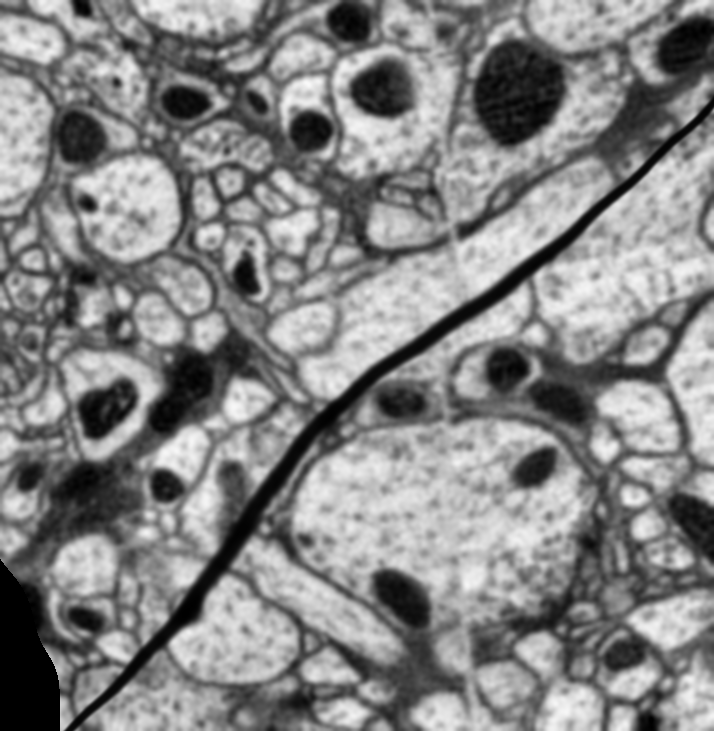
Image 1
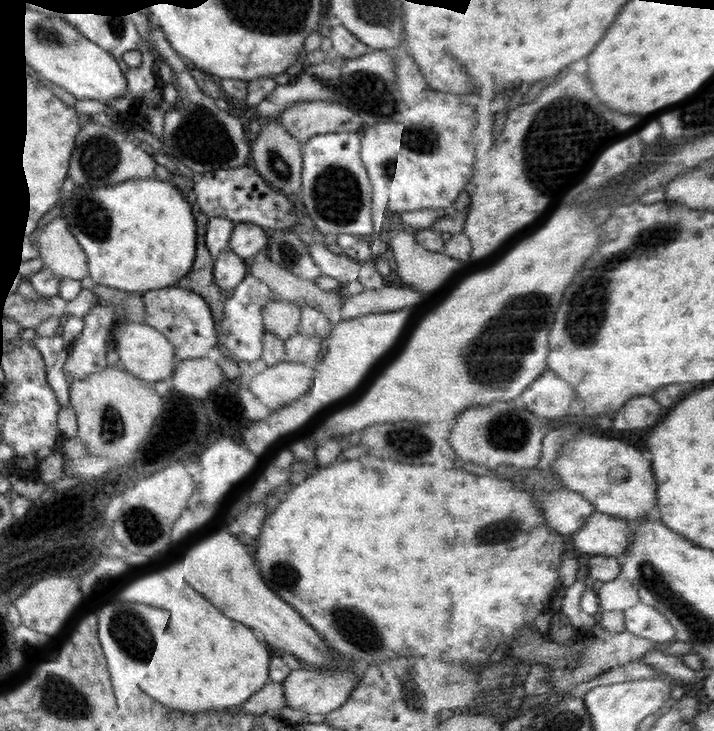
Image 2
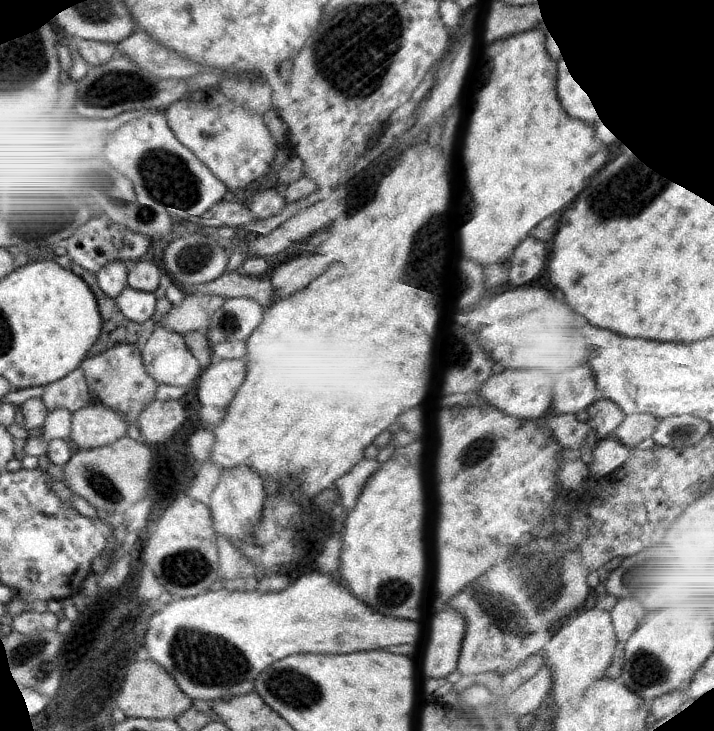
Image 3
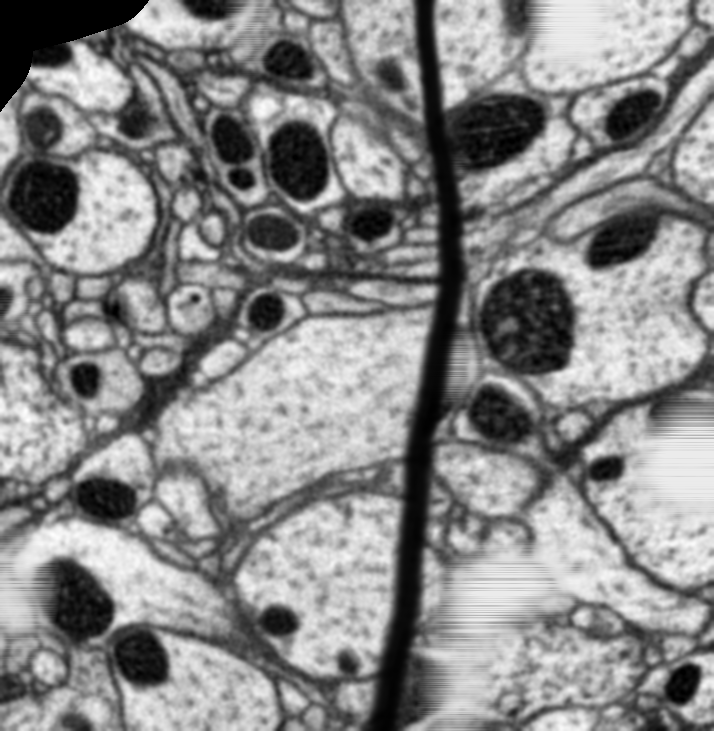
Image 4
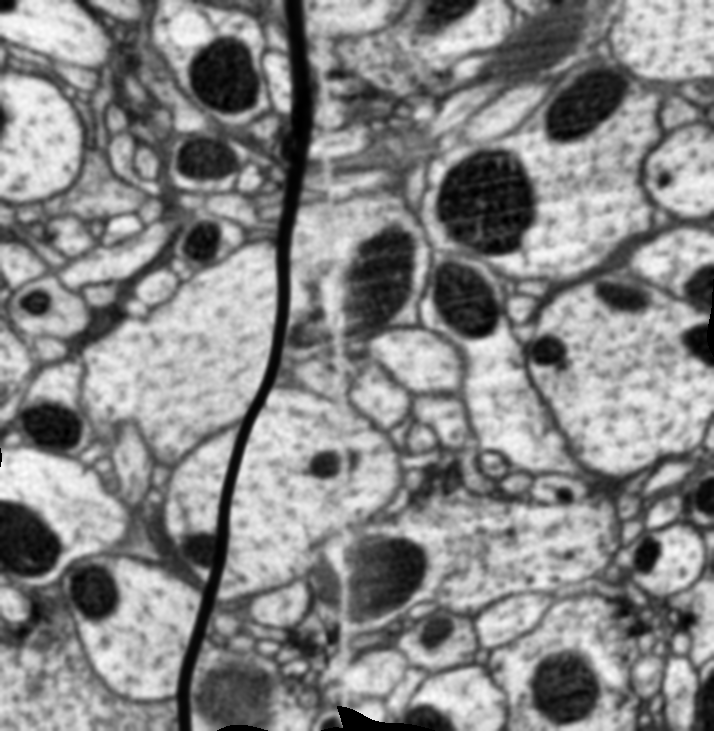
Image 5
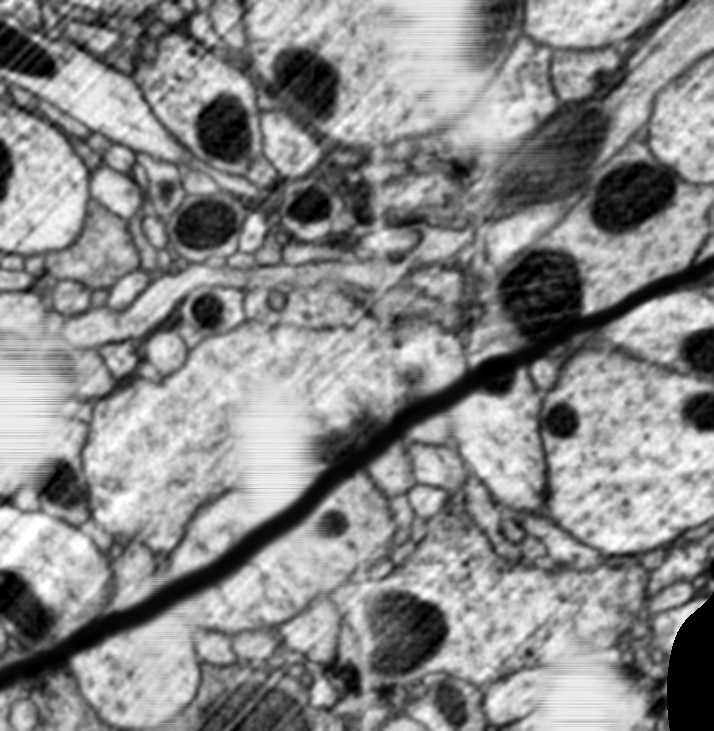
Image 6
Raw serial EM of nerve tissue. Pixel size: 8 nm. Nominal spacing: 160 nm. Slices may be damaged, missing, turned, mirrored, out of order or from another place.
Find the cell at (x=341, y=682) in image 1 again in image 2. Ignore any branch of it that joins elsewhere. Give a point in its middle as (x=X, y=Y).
(x=312, y=691)

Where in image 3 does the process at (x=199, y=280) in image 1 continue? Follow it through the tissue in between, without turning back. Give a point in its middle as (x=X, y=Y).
(x=117, y=378)

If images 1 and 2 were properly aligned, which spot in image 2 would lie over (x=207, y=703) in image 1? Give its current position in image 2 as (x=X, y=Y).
(x=163, y=713)

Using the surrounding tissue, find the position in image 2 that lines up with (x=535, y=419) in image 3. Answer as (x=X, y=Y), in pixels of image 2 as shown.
(x=536, y=535)

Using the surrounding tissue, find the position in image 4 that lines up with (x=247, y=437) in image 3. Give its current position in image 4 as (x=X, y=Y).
(x=230, y=418)

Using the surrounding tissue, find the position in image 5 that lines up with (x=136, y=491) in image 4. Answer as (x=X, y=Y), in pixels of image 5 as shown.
(x=85, y=422)

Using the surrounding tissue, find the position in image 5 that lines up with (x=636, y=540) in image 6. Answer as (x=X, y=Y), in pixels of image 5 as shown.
(x=616, y=466)

